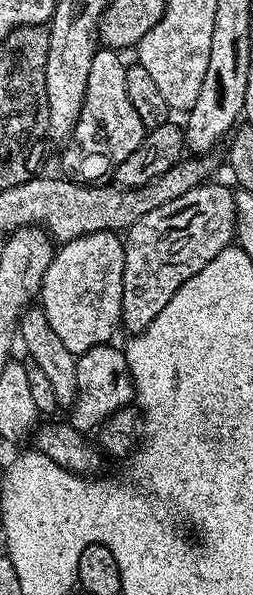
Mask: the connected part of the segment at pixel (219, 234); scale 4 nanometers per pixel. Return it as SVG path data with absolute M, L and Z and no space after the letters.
M217 180L202 182L200 186L167 200L159 208L139 216L135 224L124 231L125 263L123 264L123 300L121 320L129 332L146 330L167 308L171 296L191 276L198 274L219 252L234 241L237 229L237 209L234 191L220 186Z

